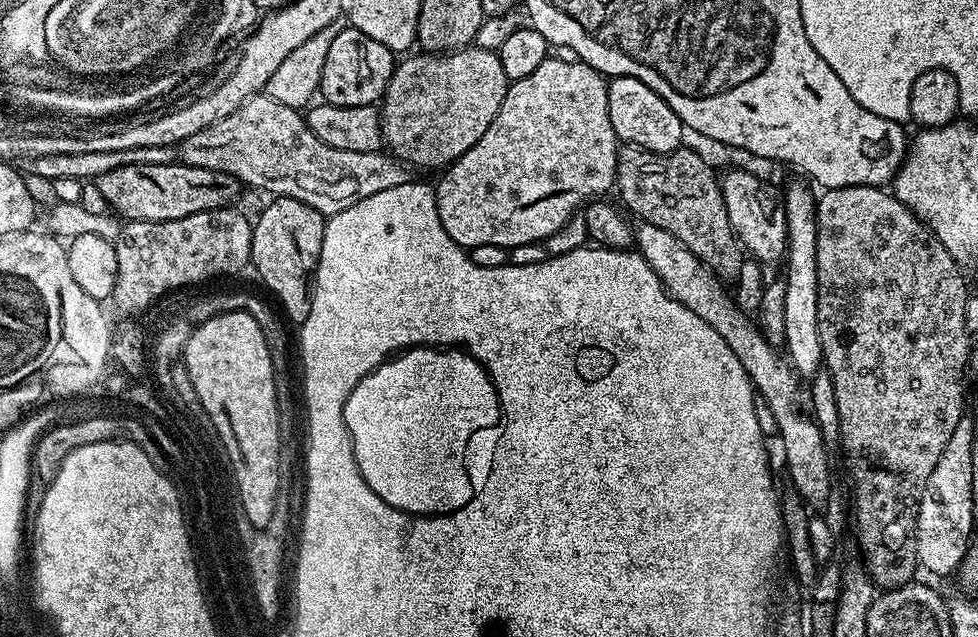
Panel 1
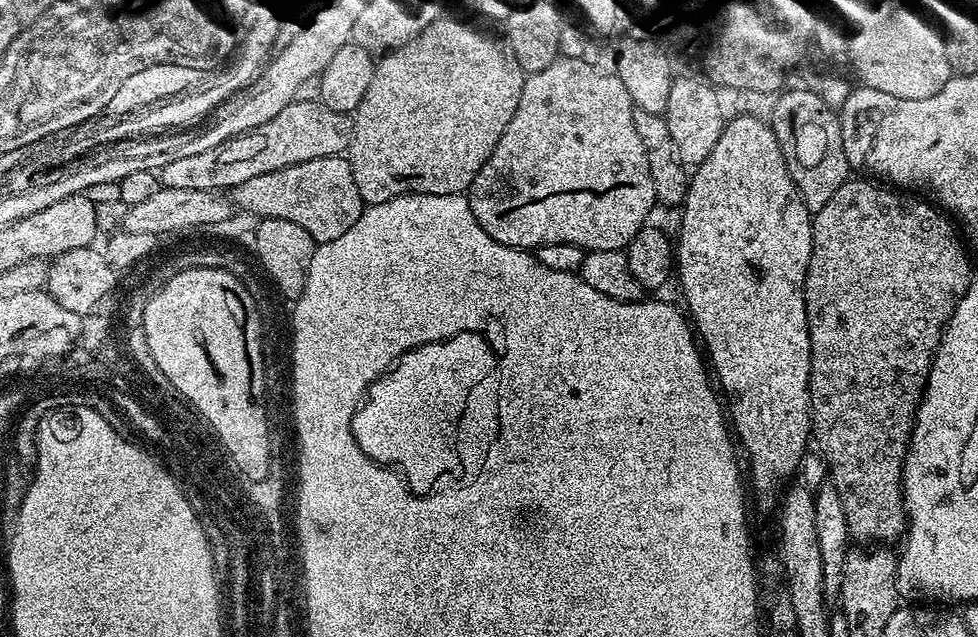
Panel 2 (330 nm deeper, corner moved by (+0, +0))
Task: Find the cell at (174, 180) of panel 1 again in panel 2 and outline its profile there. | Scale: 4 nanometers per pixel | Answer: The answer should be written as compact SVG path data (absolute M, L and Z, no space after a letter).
M344 154L314 158L310 162L286 166L282 170L270 170L270 174L258 174L258 178L250 178L250 182L242 182L237 188L231 189L230 199L241 213L266 220L285 220L294 222L294 226L302 226L302 230L306 230L306 234L310 234L317 244L325 244L346 234L346 230L358 222L366 207L364 199L358 194L358 185L354 183L354 170Z

